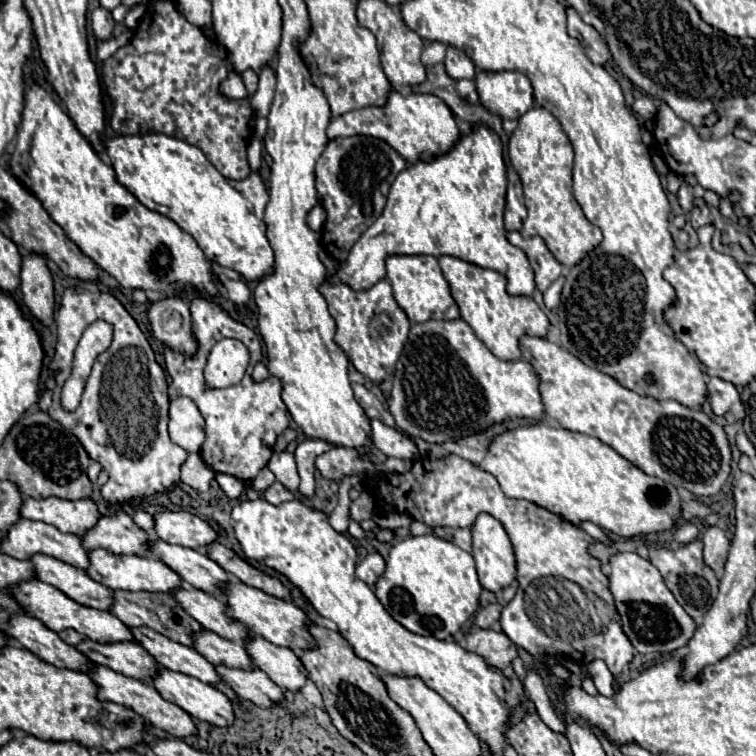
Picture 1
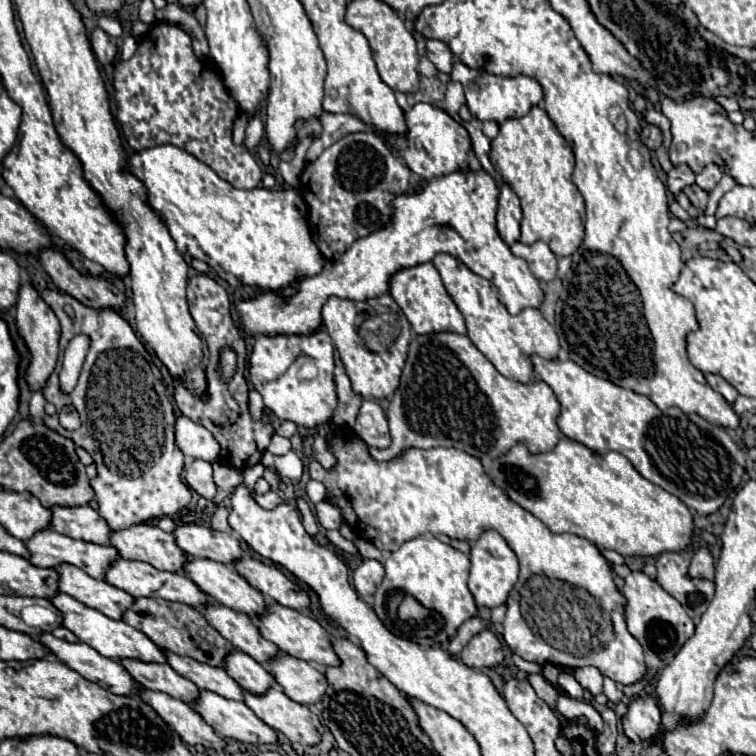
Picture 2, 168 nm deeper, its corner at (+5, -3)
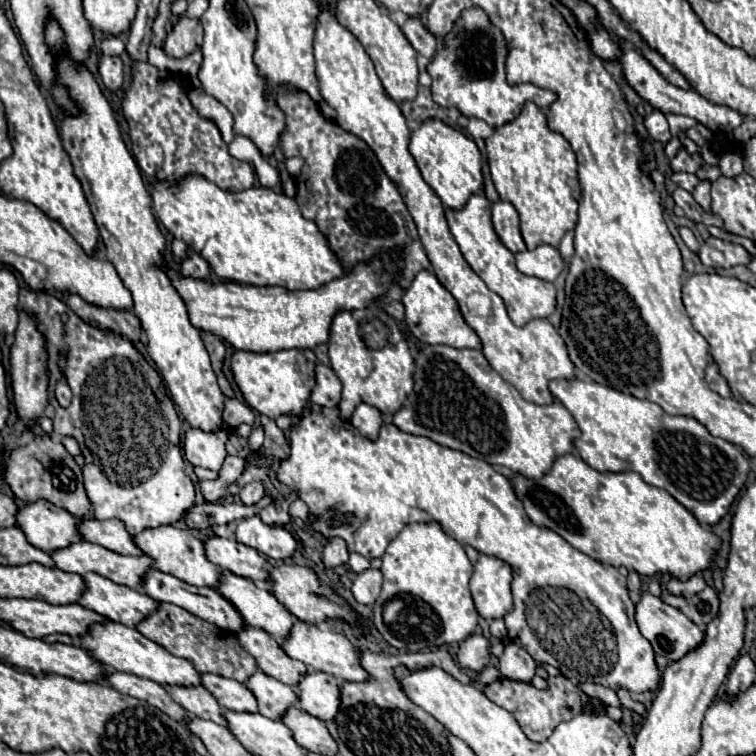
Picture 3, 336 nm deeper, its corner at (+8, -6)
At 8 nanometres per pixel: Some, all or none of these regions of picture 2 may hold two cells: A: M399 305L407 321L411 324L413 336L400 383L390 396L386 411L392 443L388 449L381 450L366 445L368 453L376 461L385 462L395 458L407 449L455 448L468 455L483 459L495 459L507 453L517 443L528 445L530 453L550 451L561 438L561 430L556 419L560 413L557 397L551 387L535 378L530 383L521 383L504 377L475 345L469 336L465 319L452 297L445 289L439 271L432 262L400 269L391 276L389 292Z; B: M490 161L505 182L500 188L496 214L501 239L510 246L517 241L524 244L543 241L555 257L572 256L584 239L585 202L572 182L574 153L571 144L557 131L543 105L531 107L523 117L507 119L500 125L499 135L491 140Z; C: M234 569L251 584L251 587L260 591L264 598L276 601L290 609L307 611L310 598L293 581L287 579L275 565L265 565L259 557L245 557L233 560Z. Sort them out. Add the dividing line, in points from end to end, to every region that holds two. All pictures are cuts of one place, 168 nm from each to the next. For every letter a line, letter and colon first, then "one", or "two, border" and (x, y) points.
A: two, border (413, 334), (425, 334), (441, 330), (452, 330), (465, 334)
B: two, border (505, 183), (519, 199), (521, 208), (519, 240)
C: one

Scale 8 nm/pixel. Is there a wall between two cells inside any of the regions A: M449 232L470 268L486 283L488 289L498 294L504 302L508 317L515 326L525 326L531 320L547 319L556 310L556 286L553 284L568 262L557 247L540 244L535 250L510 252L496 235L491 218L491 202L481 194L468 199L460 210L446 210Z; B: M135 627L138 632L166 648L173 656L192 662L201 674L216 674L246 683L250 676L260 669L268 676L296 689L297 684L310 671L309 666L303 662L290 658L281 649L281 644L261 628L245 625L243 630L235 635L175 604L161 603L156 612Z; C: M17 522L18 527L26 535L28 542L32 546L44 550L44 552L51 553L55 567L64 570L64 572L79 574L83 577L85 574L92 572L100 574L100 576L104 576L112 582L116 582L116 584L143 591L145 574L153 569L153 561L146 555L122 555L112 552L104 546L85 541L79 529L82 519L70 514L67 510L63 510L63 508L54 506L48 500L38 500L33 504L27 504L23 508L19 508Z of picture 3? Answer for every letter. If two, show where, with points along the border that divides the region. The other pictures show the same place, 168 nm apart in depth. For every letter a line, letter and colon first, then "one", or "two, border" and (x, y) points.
A: two, border (515, 255), (515, 265), (521, 271), (552, 283)
B: two, border (236, 635), (236, 639), (254, 658), (259, 668)
C: two, border (82, 538), (80, 541), (72, 542), (62, 549), (56, 549), (51, 553)

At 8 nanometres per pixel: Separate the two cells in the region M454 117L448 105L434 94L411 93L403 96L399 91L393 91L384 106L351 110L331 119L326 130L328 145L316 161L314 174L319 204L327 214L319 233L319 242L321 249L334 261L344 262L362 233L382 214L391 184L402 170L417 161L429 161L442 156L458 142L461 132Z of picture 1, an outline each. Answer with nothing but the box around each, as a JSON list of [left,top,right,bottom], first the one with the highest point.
[[326,91,461,165],[314,135,409,262]]

